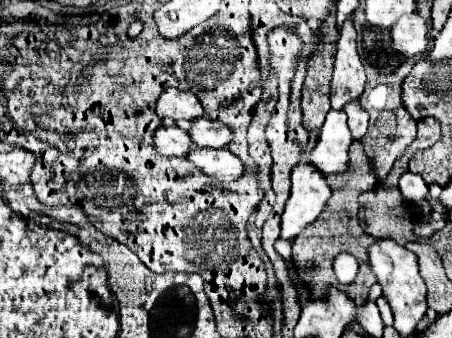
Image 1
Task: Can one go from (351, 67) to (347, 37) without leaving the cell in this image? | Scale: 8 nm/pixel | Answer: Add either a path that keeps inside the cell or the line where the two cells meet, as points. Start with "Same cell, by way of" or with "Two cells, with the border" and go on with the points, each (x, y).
Same cell, by way of (350, 52)

